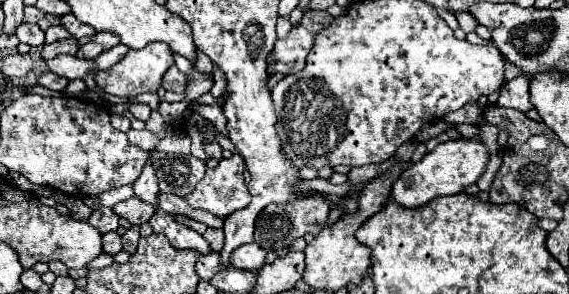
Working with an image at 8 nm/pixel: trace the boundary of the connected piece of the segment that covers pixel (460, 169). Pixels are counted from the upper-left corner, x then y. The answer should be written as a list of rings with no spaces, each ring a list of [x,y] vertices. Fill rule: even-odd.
[[[455,139],[447,143],[439,143],[433,151],[429,151],[421,161],[409,165],[399,179],[393,183],[393,199],[405,207],[419,207],[441,195],[461,193],[465,187],[477,183],[489,163],[487,147],[477,139]]]

